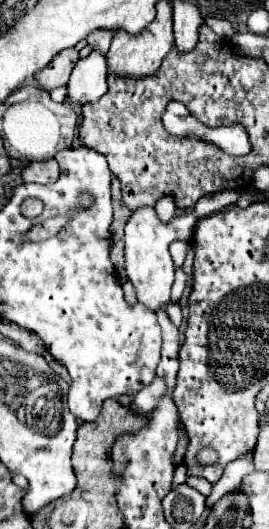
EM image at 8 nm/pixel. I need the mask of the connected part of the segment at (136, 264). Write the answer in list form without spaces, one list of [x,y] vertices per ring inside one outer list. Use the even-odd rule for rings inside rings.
[[[220,191],[203,196],[196,203],[193,212],[189,213],[189,215],[175,217],[171,221],[171,225],[161,223],[157,219],[157,213],[155,213],[153,207],[137,209],[131,215],[131,219],[125,225],[125,237],[123,237],[123,241],[125,241],[125,271],[127,271],[129,281],[135,287],[139,303],[143,303],[151,311],[159,311],[159,309],[167,307],[167,303],[171,299],[171,285],[173,285],[173,271],[175,271],[171,255],[169,255],[169,245],[175,239],[189,241],[197,220],[236,204],[239,197],[240,194],[237,191]],[[143,221],[147,221],[147,223],[143,223]]]

